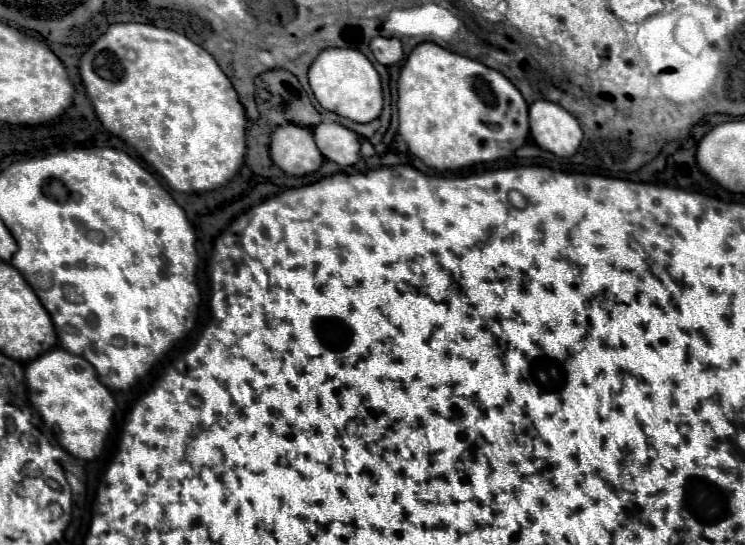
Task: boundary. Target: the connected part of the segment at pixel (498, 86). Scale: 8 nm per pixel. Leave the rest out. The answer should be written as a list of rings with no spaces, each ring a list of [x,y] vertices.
[[[433,42],[417,44],[407,56],[397,80],[397,94],[399,134],[407,142],[409,150],[435,170],[455,170],[479,162],[507,158],[529,137],[527,102],[501,72],[491,70],[477,60],[447,52]]]

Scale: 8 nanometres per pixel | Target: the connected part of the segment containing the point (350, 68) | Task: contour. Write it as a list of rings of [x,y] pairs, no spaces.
[[[325,48],[309,68],[309,86],[317,102],[331,112],[353,122],[371,122],[379,118],[383,108],[379,74],[369,62],[369,58],[353,48]]]

